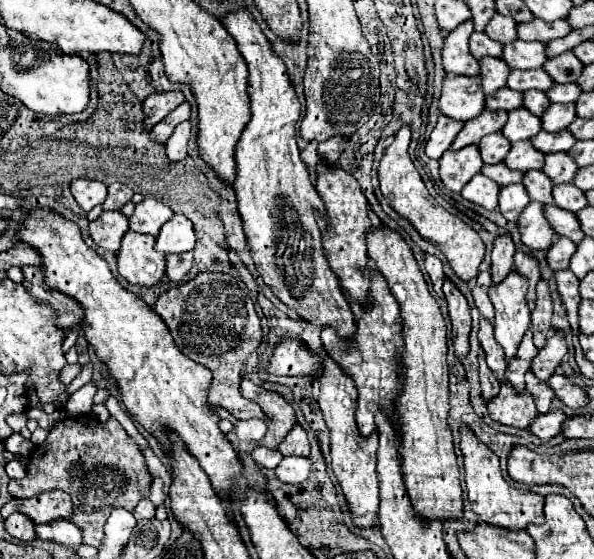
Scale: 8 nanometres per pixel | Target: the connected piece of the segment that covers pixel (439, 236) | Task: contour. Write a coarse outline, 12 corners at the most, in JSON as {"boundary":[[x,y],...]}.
{"boundary":[[403,125],[379,163],[381,193],[447,257],[477,277],[485,243],[429,195]]}

